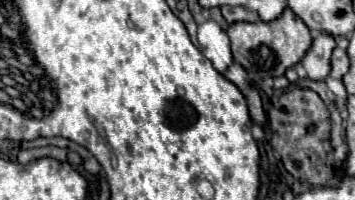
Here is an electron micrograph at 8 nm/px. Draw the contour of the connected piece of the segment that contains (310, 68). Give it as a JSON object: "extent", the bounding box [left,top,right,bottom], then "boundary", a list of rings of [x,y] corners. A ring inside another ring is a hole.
{"extent":[302,33,336,81],"boundary":[[[322,33],[320,37],[314,39],[312,49],[302,59],[302,67],[306,69],[306,73],[308,73],[308,77],[312,81],[324,81],[328,77],[330,57],[332,57],[334,47],[336,47],[336,41],[328,33]]]}

